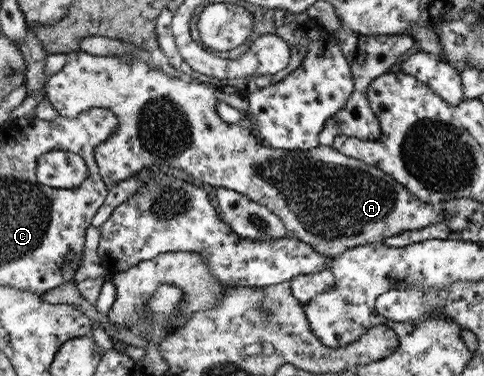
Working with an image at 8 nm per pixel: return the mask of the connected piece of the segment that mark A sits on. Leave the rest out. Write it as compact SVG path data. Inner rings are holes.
M78 50L68 53L66 55L66 62L63 67L61 67L61 70L47 76L45 98L49 100L52 108L61 117L71 118L79 116L81 112L84 112L89 108L105 108L115 115L117 118L115 132L109 135L109 137L101 142L101 144L96 145L95 148L96 165L99 167L101 181L104 181L106 187L111 187L120 183L120 181L123 181L124 179L131 178L133 174L139 171L139 169L143 169L143 167L151 167L151 165L167 165L167 167L183 170L185 174L189 175L189 177L192 177L199 182L201 181L203 184L236 190L237 193L243 194L244 197L251 199L253 202L268 207L274 214L280 217L282 222L284 222L285 229L288 230L288 237L297 238L299 241L305 242L314 250L317 250L317 253L325 255L325 257L332 260L339 257L346 249L377 243L385 238L396 236L403 232L427 227L428 225L433 225L434 223L441 221L447 216L446 211L441 210L443 204L431 205L417 201L411 193L407 193L407 189L403 189L390 175L383 173L381 170L377 169L377 167L345 157L344 154L338 153L329 145L318 145L316 148L307 151L289 151L283 149L269 149L268 146L259 144L255 141L255 137L249 133L247 128L236 124L225 123L225 121L221 120L219 112L217 112L216 109L216 99L213 98L213 93L208 84L197 81L186 82L177 79L176 77L171 77L169 74L166 74L161 70L156 70L153 66L141 61L140 58L133 54L97 56L96 54L83 53Z

